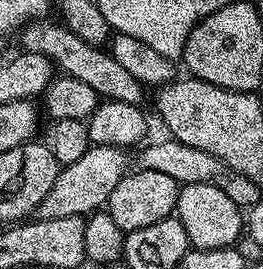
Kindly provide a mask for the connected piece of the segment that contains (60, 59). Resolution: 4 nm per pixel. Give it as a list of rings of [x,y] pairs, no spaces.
[[[37,20],[27,27],[19,35],[23,49],[27,52],[38,52],[42,56],[50,59],[53,67],[61,75],[68,75],[74,80],[82,80],[85,84],[90,84],[90,88],[96,92],[101,99],[110,102],[121,102],[122,104],[134,104],[140,106],[143,103],[145,87],[141,86],[118,60],[107,49],[86,44],[86,40],[78,40],[74,32],[70,32],[59,21]]]

